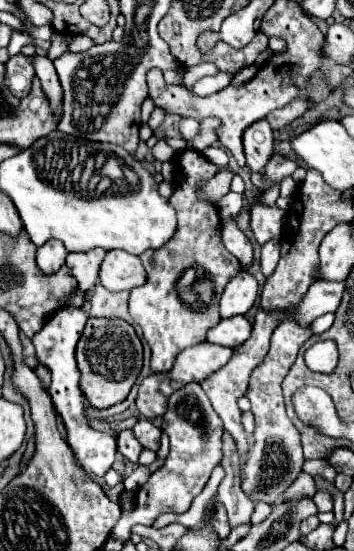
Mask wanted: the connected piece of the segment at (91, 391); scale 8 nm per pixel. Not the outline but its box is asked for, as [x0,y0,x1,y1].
[76,317,142,409]

